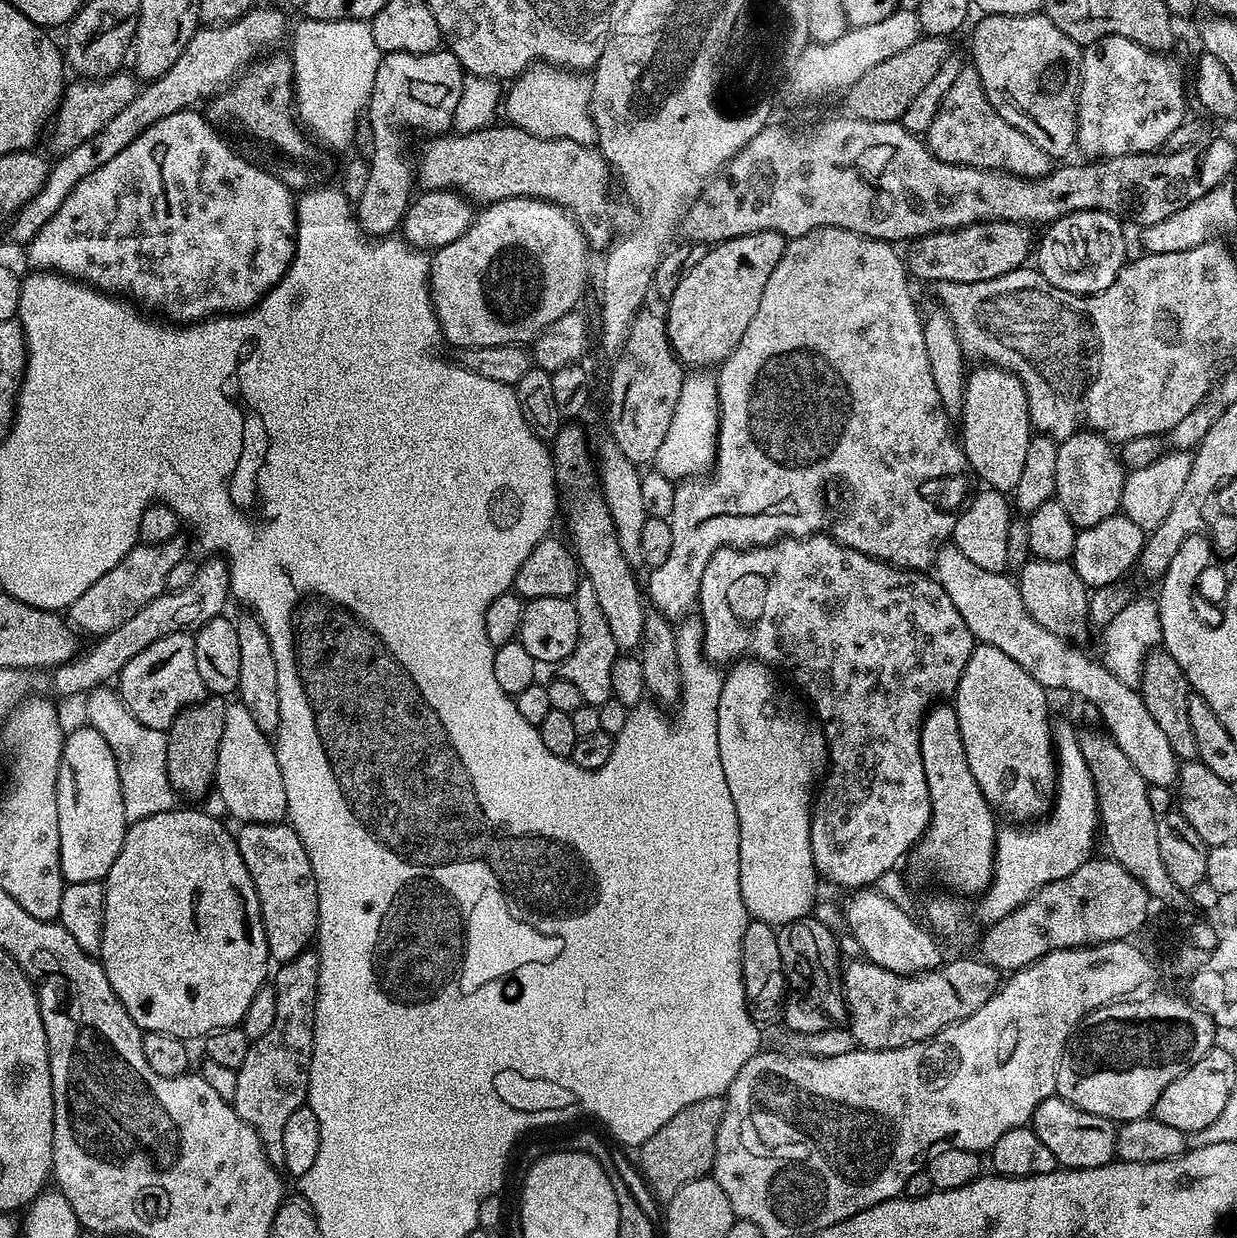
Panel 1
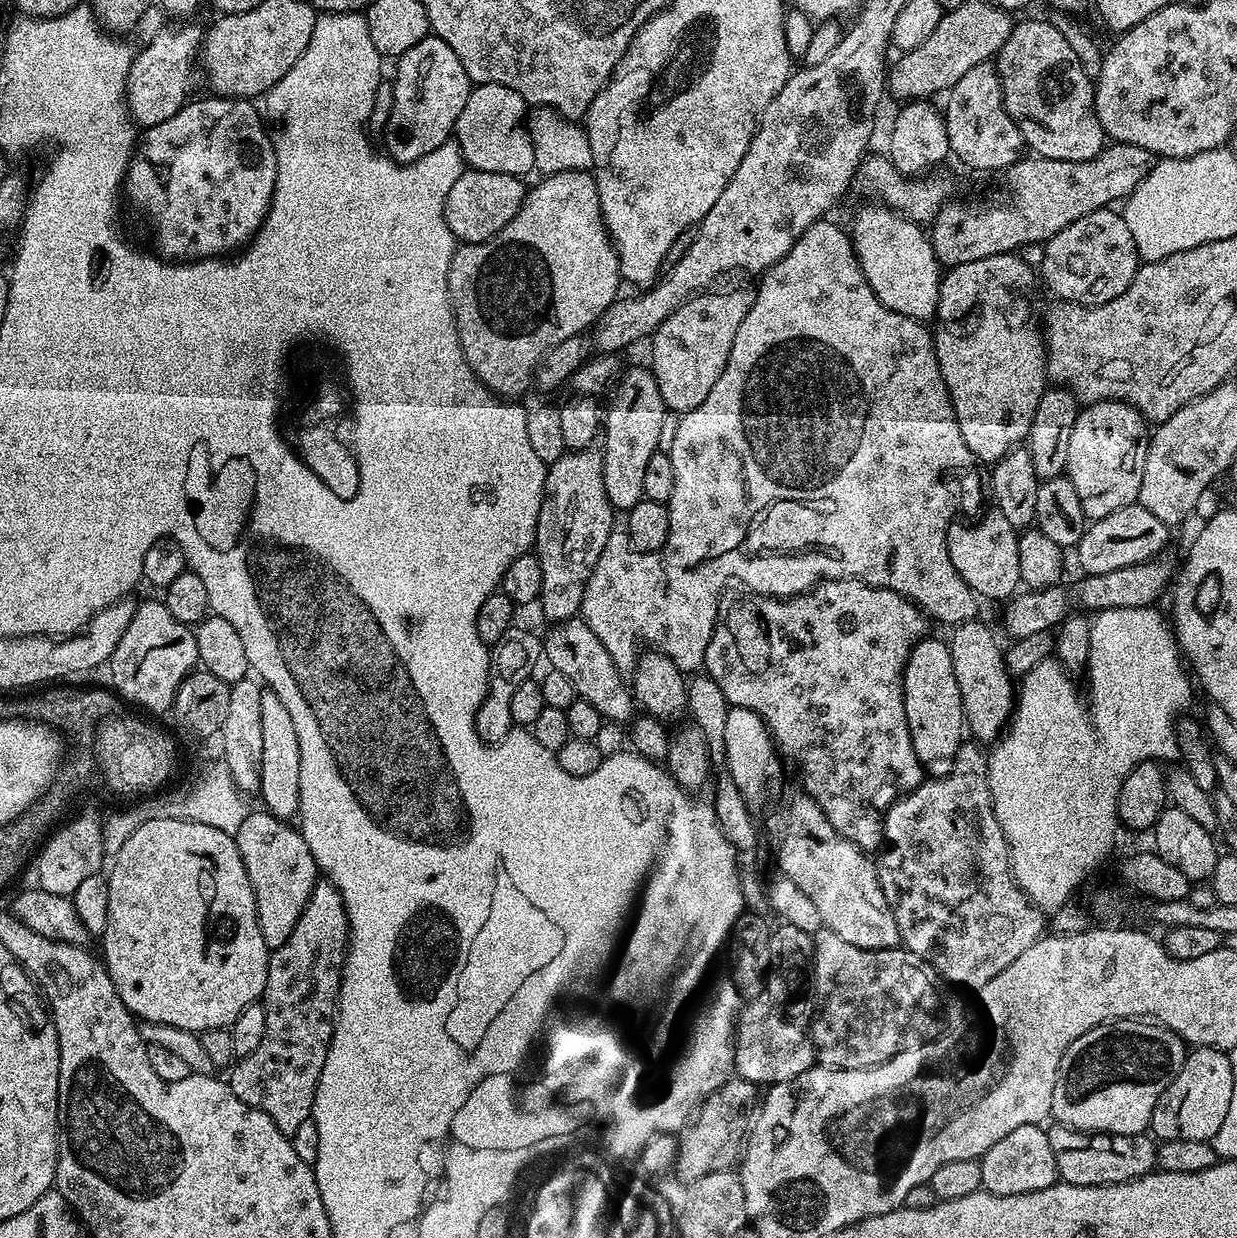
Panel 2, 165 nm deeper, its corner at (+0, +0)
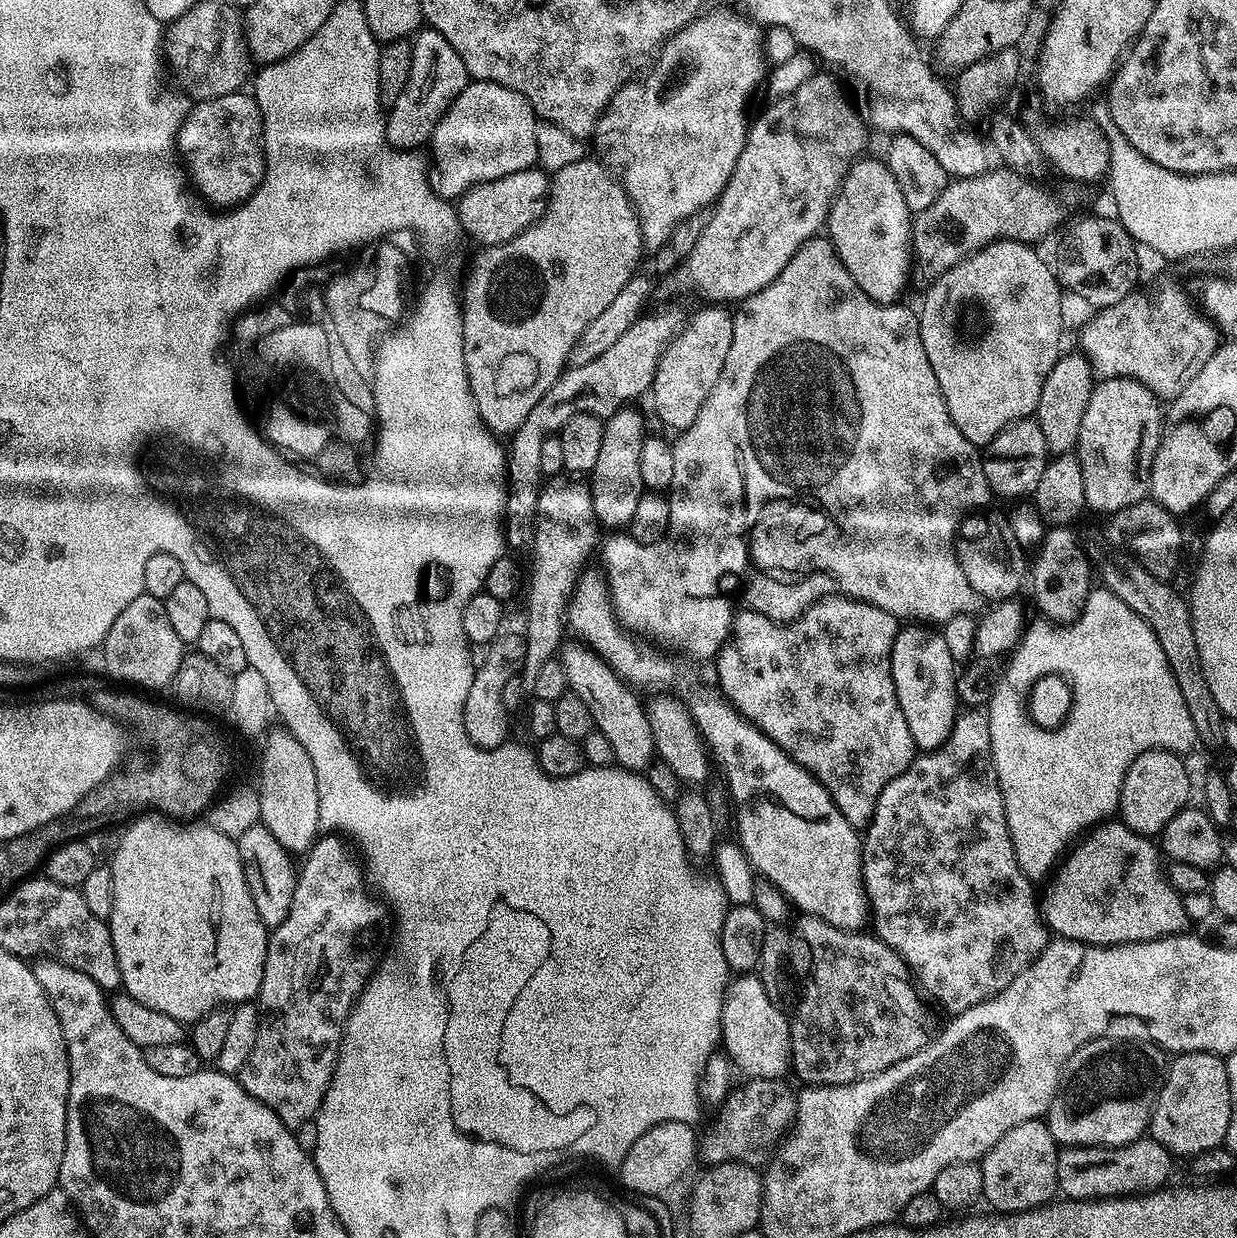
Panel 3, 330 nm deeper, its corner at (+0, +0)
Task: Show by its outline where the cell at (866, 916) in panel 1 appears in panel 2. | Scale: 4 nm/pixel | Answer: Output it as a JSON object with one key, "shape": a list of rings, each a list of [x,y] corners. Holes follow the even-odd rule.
{"shape":[[[799,795],[786,801],[768,820],[768,836],[776,843],[776,860],[780,863],[780,872],[810,896],[821,915],[823,927],[838,934],[838,938],[846,938],[846,942],[866,950],[897,947],[900,944],[898,922],[894,922],[894,914],[886,902],[886,894],[882,894],[876,866],[869,853],[842,838],[842,834],[838,834],[838,830],[830,826],[826,814],[822,814],[820,807],[808,795]]]}

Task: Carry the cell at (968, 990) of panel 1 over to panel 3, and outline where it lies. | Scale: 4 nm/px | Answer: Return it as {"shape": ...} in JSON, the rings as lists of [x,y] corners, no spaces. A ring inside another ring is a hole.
{"shape":[[[800,914],[797,917],[796,925],[790,928],[795,948],[794,964],[799,971],[801,968],[808,973],[804,976],[804,984],[802,980],[798,988],[798,999],[794,1004],[796,1013],[790,1016],[789,1050],[791,1071],[794,1074],[796,1071],[797,1078],[804,1080],[800,1082],[826,1088],[853,1084],[855,1080],[865,1080],[925,1048],[930,1039],[928,1012],[901,956],[875,934],[867,936],[864,930],[847,932],[830,926],[830,922],[817,916]]]}

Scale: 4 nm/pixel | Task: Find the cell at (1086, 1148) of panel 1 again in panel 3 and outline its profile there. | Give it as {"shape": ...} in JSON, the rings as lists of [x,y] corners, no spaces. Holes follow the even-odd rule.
{"shape":[[[1141,1138],[1123,1148],[1065,1147],[1056,1157],[1056,1187],[1070,1200],[1111,1200],[1159,1192],[1169,1183],[1174,1157],[1158,1141]]]}

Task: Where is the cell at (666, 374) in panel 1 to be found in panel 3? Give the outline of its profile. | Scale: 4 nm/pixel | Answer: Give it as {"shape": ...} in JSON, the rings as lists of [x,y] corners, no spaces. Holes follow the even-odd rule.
{"shape":[[[629,406],[615,412],[604,420],[602,447],[598,453],[598,462],[594,462],[590,473],[590,491],[594,502],[594,514],[601,525],[608,530],[624,530],[634,518],[638,498],[646,490],[642,482],[642,470],[638,467],[638,457],[642,455],[642,442],[646,435],[644,420]]]}

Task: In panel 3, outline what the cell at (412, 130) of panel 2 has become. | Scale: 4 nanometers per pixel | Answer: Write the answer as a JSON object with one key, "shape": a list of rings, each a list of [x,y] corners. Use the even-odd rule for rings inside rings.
{"shape":[[[425,27],[423,30],[415,33],[411,41],[412,46],[412,65],[410,66],[409,80],[405,88],[398,95],[398,100],[390,105],[390,111],[386,116],[386,134],[392,147],[397,150],[416,150],[421,146],[427,145],[432,138],[432,131],[437,122],[446,114],[446,110],[462,94],[462,90],[470,82],[470,77],[466,66],[462,66],[462,58],[458,58],[458,53],[454,51],[454,46],[442,38],[433,28]]]}

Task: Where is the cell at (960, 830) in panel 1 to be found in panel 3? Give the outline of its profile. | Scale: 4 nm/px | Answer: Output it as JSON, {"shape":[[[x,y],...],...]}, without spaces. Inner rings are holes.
{"shape":[[[912,622],[901,627],[894,638],[890,666],[892,667],[892,681],[894,690],[898,694],[898,706],[902,706],[902,715],[906,718],[906,726],[910,726],[910,738],[916,743],[917,749],[931,750],[941,748],[950,738],[952,727],[958,715],[958,701],[956,699],[956,677],[958,675],[958,661],[950,654],[946,647],[943,631],[934,629],[924,622]]]}

